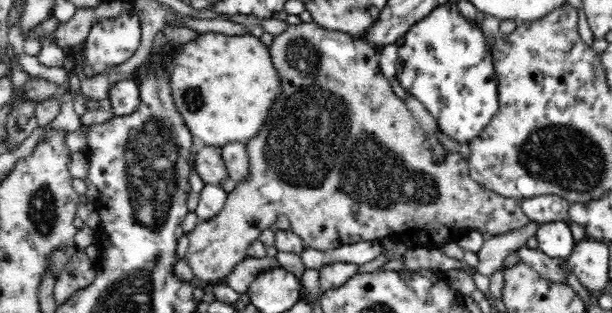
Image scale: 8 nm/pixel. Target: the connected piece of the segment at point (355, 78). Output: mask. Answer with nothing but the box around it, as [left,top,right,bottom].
[185,22,529,285]

